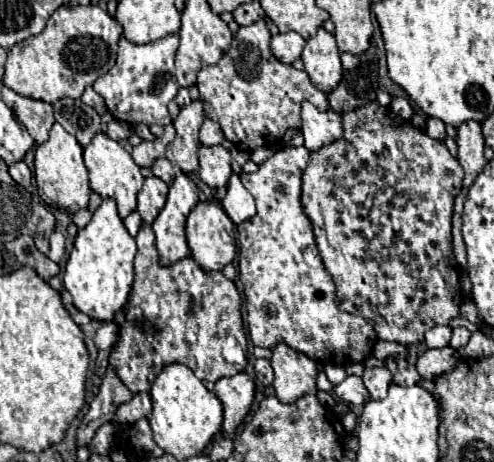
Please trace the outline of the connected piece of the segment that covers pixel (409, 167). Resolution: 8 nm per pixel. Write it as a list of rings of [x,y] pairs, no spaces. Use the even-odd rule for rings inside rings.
[[[370,102],[368,106],[362,106],[360,110],[352,110],[348,114],[342,114],[344,122],[344,136],[340,142],[334,142],[332,146],[324,146],[324,150],[316,150],[316,154],[310,154],[308,168],[302,176],[302,204],[304,212],[308,214],[312,226],[314,226],[314,236],[316,236],[316,246],[320,250],[320,256],[324,260],[326,270],[332,274],[332,280],[336,284],[336,298],[340,302],[340,308],[362,316],[364,320],[370,322],[370,326],[376,330],[378,338],[384,342],[400,342],[400,344],[420,344],[424,340],[424,332],[438,326],[438,324],[448,324],[452,318],[458,316],[460,302],[464,298],[462,288],[460,288],[460,276],[458,276],[458,264],[452,254],[452,210],[454,210],[454,198],[462,188],[462,166],[458,160],[454,160],[446,148],[444,142],[430,138],[424,130],[412,128],[410,122],[404,122],[402,118],[396,118],[392,110],[380,106],[378,102]]]

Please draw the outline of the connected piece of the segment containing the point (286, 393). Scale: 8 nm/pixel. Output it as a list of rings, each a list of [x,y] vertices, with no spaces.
[[[280,344],[272,350],[274,390],[282,404],[292,404],[300,396],[316,394],[316,376],[322,370],[318,362],[312,362],[304,354],[296,354],[292,348]]]

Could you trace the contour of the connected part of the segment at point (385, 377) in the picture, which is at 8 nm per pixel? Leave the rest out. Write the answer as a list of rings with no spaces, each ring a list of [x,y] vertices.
[[[366,368],[364,370],[364,386],[368,390],[368,398],[370,400],[382,400],[388,394],[388,386],[392,382],[392,374],[388,372],[388,368]]]

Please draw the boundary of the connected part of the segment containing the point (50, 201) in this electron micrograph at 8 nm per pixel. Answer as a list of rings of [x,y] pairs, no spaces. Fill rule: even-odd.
[[[54,124],[50,130],[50,138],[44,144],[36,146],[34,156],[36,156],[34,178],[36,178],[38,194],[48,206],[62,208],[68,214],[74,214],[82,208],[88,208],[88,196],[90,196],[88,170],[82,160],[82,146],[78,144],[78,140],[70,132],[66,132],[60,124]]]

